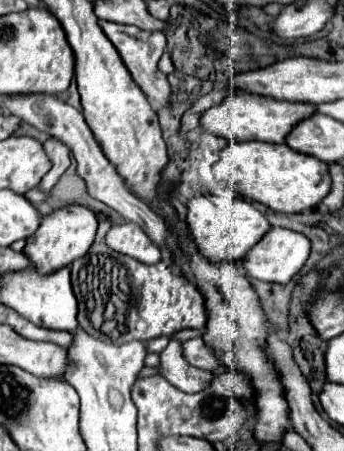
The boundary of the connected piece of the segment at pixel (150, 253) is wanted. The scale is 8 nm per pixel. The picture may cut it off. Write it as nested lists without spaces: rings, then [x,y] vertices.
[[[126,221],[112,225],[104,241],[110,249],[122,255],[130,255],[146,265],[158,263],[162,259],[160,247],[152,239],[148,239],[148,235],[142,231],[142,227],[138,227],[138,223]]]

